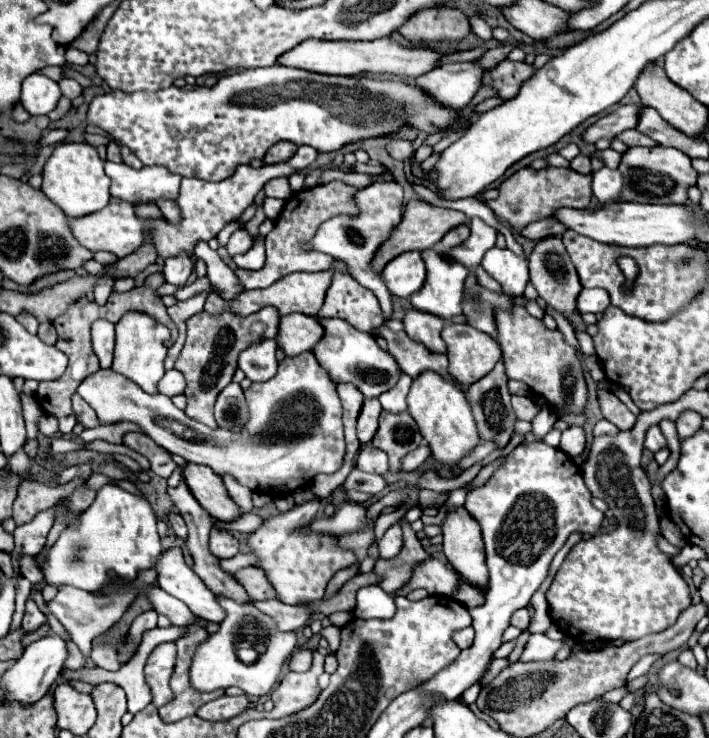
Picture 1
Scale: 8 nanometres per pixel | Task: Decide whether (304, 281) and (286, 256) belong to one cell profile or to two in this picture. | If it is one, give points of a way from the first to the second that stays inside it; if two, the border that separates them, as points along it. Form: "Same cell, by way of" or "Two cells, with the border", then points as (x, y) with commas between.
Two cells, with the border (243, 291), (268, 288), (268, 286), (275, 284), (276, 280), (294, 272), (314, 273), (330, 269), (333, 259)

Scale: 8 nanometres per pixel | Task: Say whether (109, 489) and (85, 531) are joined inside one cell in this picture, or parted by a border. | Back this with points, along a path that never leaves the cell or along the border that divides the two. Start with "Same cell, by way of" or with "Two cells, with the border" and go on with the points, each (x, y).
Same cell, by way of (106, 511)

